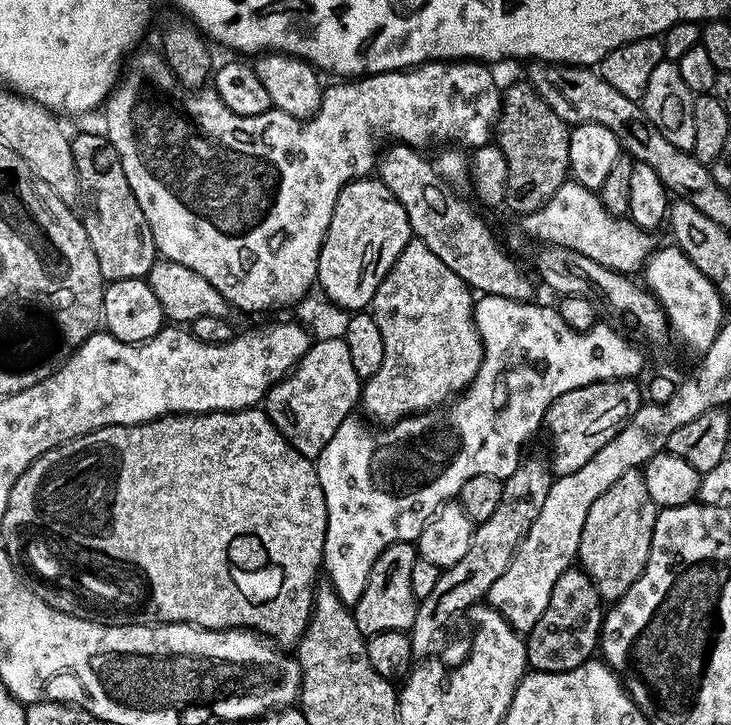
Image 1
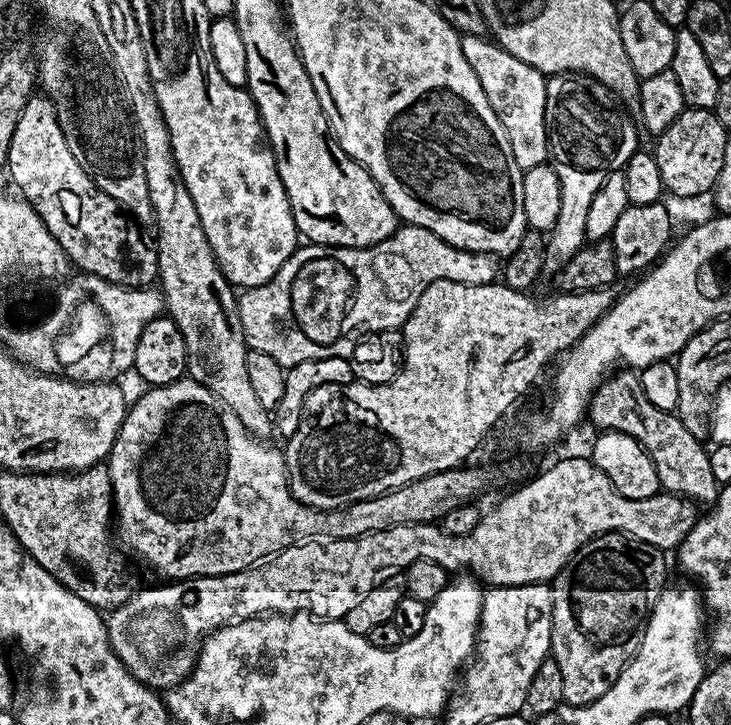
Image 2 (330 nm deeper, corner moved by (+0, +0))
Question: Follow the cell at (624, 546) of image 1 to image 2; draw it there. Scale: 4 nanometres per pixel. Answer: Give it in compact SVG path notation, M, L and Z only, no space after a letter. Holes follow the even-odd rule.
M607 532L601 536L596 536L593 540L587 540L587 542L568 559L564 569L556 575L556 579L551 581L552 650L550 658L554 662L558 662L558 670L562 673L562 694L564 695L564 703L589 704L598 698L602 698L602 694L606 694L606 690L610 690L610 686L614 686L614 682L620 677L622 670L632 661L632 656L638 650L640 640L644 636L644 626L648 622L648 616L652 613L652 607L656 605L658 598L664 593L666 587L664 575L668 572L668 564L664 561L664 556L665 553L661 551L661 549L650 546L641 540L636 540L632 536L626 536L622 532Z

